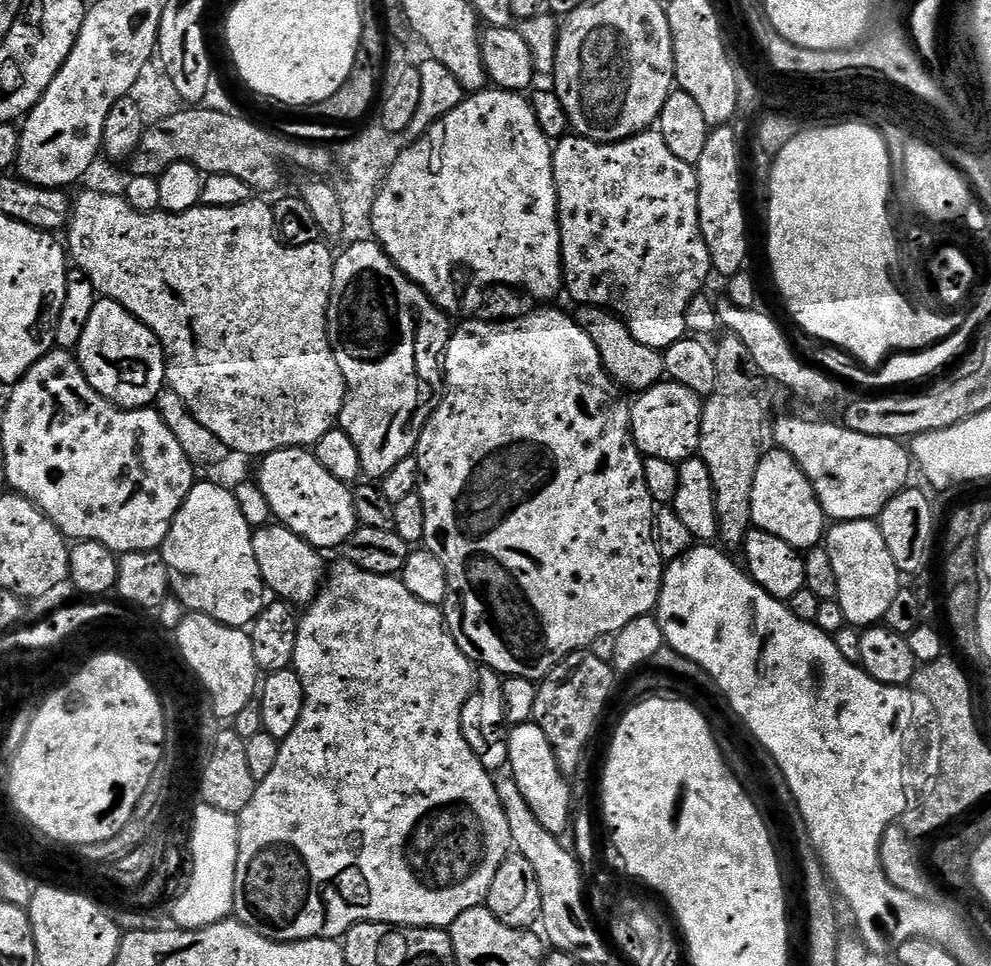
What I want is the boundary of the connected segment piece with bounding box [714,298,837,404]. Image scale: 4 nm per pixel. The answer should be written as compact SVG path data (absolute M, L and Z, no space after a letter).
M727 298L717 299L714 307L719 327L724 328L725 333L734 334L738 338L742 338L742 342L746 342L746 350L750 350L750 358L754 358L765 381L772 383L773 380L774 383L781 384L786 391L793 392L798 399L805 400L808 404L828 404L835 398L837 381L827 371L821 370L811 363L809 363L810 365L803 364L796 357L791 342L784 337L784 332L776 325L774 317L759 312L760 308L756 306L740 309Z

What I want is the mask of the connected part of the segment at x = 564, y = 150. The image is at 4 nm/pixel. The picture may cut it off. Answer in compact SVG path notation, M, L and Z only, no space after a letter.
M649 130L638 132L635 136L619 140L613 144L599 144L593 140L587 140L584 136L569 134L555 141L552 150L552 165L554 166L554 182L558 194L559 232L560 245L562 246L564 288L566 296L576 300L577 305L593 304L599 308L606 308L615 316L623 320L624 325L642 342L642 346L650 346L657 350L668 348L674 342L685 339L688 327L686 326L686 306L695 296L705 291L704 283L708 276L713 275L710 262L710 250L706 250L706 242L702 238L700 229L700 215L698 214L698 178L696 169L691 164L682 162L682 158L676 157L666 146L666 142L659 131Z

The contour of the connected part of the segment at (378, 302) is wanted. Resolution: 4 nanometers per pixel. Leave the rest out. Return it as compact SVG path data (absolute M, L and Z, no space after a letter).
M375 240L354 242L347 245L343 250L345 252L341 256L339 253L335 257L334 282L332 283L330 302L328 303L328 337L330 338L330 346L334 350L334 362L338 362L339 368L342 370L342 378L346 382L346 390L348 391L340 411L338 426L343 432L350 434L350 442L354 442L354 447L358 450L361 473L368 478L382 478L386 474L390 474L390 470L394 470L394 466L398 466L398 462L402 462L402 458L415 453L422 430L432 416L434 401L437 399L438 389L442 384L442 357L444 351L448 349L448 337L450 335L450 327L448 328L449 317L433 304L430 297L405 272L399 272L396 269L395 262L386 255L384 249Z

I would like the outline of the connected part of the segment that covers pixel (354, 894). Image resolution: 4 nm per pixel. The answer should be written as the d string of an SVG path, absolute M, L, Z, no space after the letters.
M339 563L327 569L320 591L305 611L309 612L299 617L292 668L298 678L302 678L302 718L298 718L294 731L280 741L274 770L257 783L254 798L250 798L246 810L238 814L238 862L232 907L235 919L250 926L250 930L283 944L343 938L355 924L451 929L452 923L466 914L466 910L479 908L487 901L490 882L494 882L498 866L502 866L508 853L513 851L510 825L498 798L493 773L478 762L462 734L462 706L466 706L478 687L478 672L473 661L462 654L458 642L454 642L443 611L437 605L414 598L414 594L406 590L403 579L370 574L353 564Z

